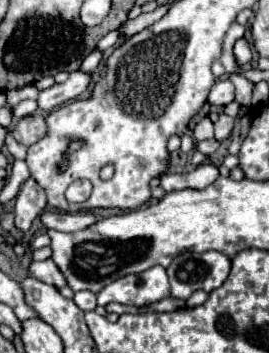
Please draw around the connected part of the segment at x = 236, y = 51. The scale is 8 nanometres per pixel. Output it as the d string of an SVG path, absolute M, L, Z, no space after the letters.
M239 39L233 47L233 54L237 65L245 65L251 61L251 48L245 39Z

